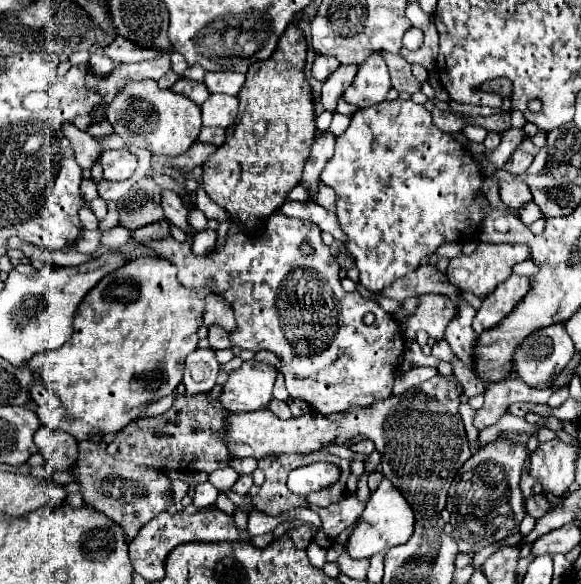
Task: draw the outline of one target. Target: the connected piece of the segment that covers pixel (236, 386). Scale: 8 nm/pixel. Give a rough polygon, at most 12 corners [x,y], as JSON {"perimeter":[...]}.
{"perimeter":[[256,360],[230,372],[222,406],[236,414],[266,408],[274,366]]}

